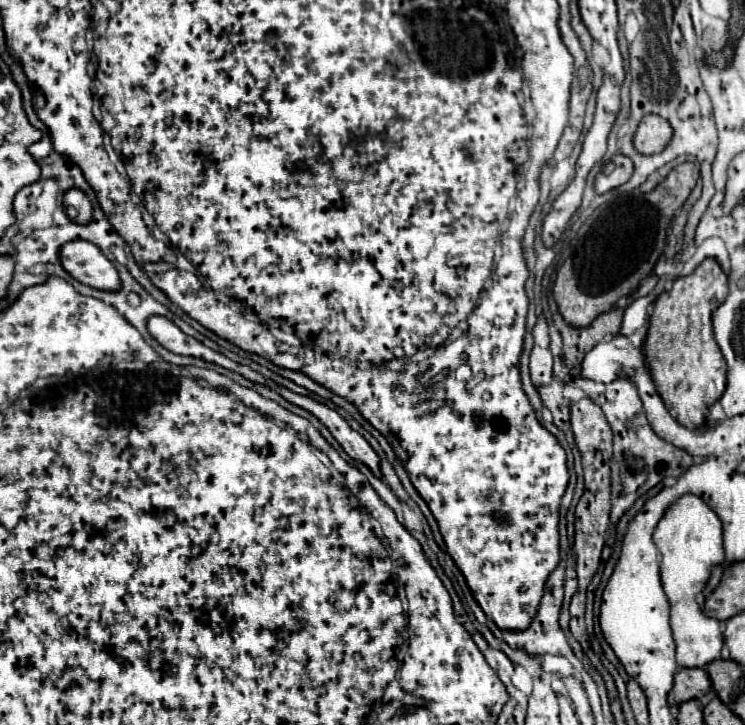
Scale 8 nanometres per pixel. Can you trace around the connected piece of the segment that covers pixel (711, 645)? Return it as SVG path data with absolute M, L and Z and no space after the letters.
M683 495L659 521L653 541L661 551L661 583L671 603L671 629L677 645L677 665L705 667L721 657L723 647L719 621L703 615L697 603L697 597L711 575L711 567L723 561L721 521L697 495Z

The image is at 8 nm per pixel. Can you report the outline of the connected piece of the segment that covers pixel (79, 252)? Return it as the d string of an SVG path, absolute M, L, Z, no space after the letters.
M69 241L61 247L63 269L83 285L115 291L121 281L113 263L101 253L101 249L89 241Z

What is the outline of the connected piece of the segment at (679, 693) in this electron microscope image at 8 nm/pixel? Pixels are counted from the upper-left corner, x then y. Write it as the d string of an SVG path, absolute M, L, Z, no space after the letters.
M681 669L675 673L675 685L667 697L669 705L681 705L699 699L711 691L711 681L703 669Z

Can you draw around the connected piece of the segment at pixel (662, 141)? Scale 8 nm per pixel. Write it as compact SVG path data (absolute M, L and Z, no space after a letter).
M647 115L641 119L635 131L633 145L637 153L653 155L653 153L663 151L669 139L671 139L671 125L659 115Z

